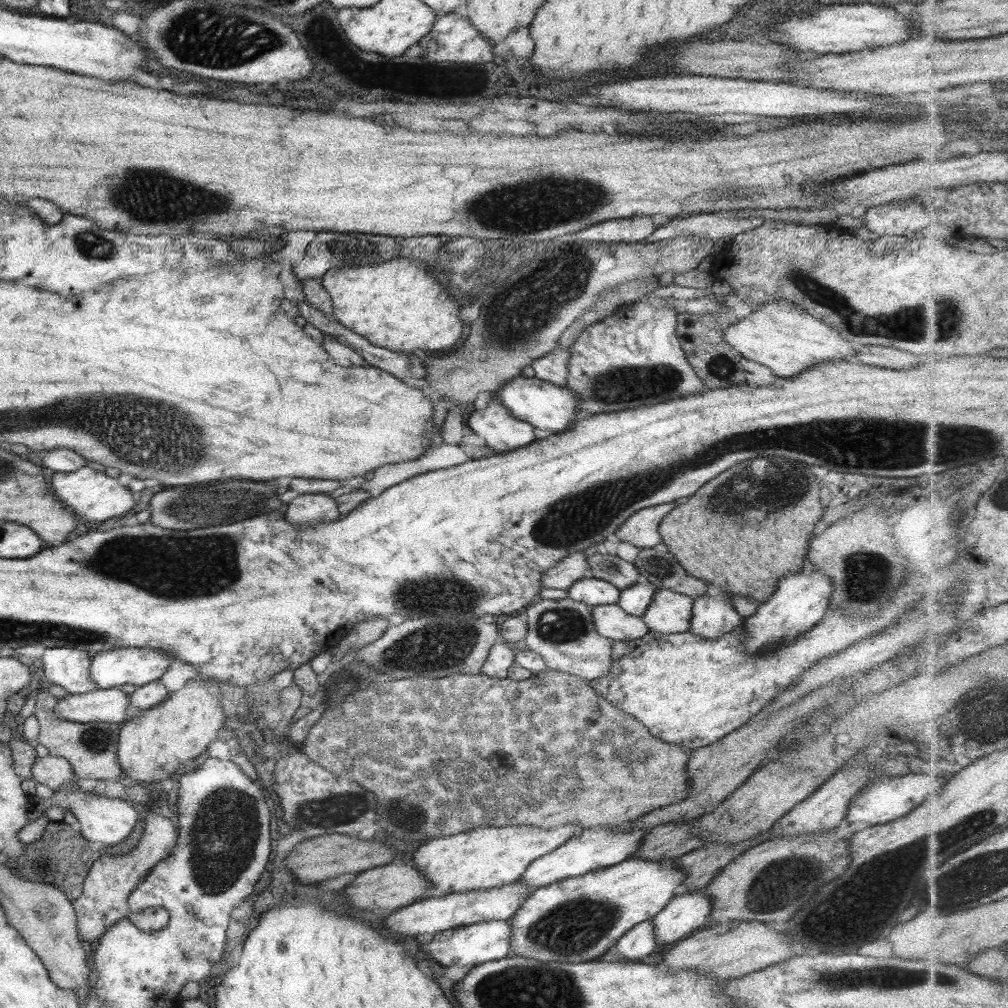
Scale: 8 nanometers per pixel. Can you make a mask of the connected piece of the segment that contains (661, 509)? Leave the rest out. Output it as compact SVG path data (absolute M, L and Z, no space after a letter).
M688 497L677 499L673 502L665 504L657 504L647 508L641 508L637 512L633 512L614 534L621 542L629 542L635 548L651 548L660 544L660 540L656 539L656 531L661 523L661 519L671 509L677 505L685 503Z

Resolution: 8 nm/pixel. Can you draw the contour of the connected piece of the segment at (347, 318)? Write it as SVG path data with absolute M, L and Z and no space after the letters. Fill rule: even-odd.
M393 258L371 265L329 269L320 277L320 282L321 288L327 291L331 299L332 317L344 328L367 338L367 341L380 348L399 354L411 354L415 349L437 353L453 347L463 330L463 323L457 318L459 306L455 298L451 298L443 290L443 285L423 264L409 258Z

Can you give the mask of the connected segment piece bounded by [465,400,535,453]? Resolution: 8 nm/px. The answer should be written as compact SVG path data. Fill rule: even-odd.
M495 400L483 409L473 410L465 424L479 438L483 438L485 449L492 452L512 451L535 441L533 427L513 418Z

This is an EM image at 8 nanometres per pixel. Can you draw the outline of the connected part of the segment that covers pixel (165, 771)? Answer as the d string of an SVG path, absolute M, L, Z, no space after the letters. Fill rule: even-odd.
M199 678L187 681L179 690L168 692L161 703L139 711L138 716L125 720L120 725L115 755L117 755L120 770L125 772L131 780L137 783L155 784L158 787L161 780L175 774L176 768L183 763L188 764L199 757L199 754L208 748L208 744L216 739L217 730L224 728L223 700L209 694L205 689L207 684L208 682L203 682Z

